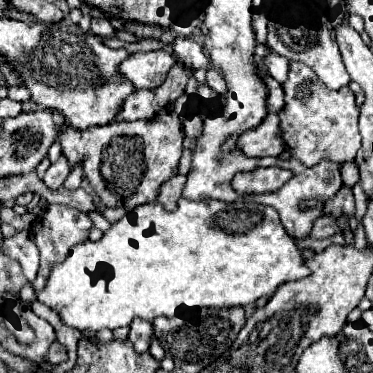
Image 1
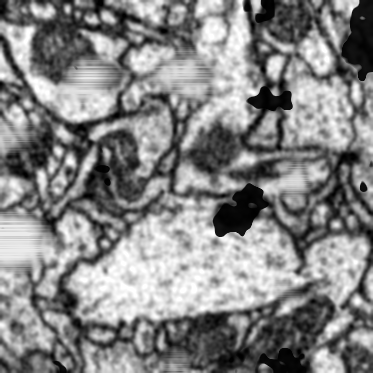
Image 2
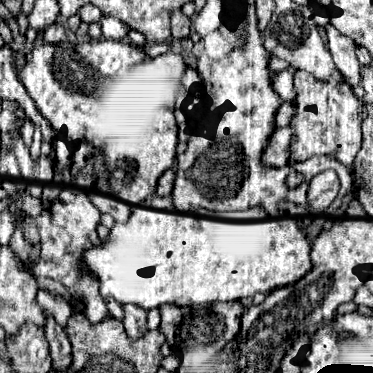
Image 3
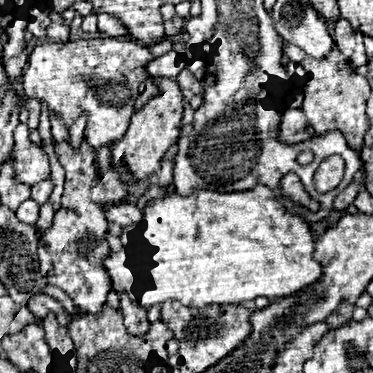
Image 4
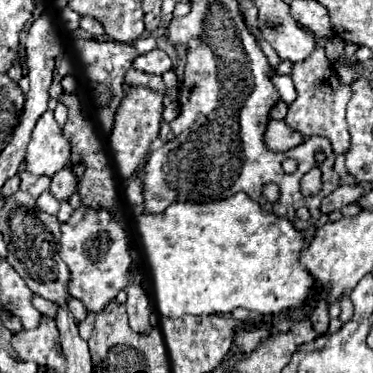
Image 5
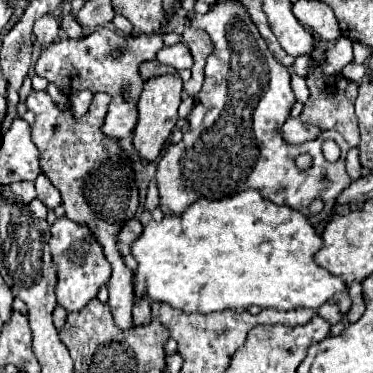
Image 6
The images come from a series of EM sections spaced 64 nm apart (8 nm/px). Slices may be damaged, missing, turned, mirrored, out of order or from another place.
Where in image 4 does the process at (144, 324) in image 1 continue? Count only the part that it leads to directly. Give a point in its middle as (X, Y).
(135, 320)

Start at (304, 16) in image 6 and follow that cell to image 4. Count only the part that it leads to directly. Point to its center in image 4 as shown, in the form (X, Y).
(323, 2)

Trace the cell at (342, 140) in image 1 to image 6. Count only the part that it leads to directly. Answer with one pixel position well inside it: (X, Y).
(331, 101)

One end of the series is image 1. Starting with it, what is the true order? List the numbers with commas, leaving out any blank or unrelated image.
1, 2, 3, 4, 5, 6

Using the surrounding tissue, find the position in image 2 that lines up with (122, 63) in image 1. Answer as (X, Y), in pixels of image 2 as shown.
(115, 57)

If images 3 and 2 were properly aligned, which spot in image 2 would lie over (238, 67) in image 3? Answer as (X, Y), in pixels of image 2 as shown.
(232, 51)

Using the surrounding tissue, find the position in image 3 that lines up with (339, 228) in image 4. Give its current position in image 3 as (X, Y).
(335, 225)

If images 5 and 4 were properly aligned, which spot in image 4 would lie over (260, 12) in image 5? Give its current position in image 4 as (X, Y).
(276, 2)

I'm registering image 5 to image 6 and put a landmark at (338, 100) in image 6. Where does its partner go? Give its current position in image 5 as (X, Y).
(327, 103)

